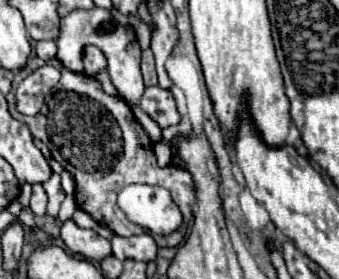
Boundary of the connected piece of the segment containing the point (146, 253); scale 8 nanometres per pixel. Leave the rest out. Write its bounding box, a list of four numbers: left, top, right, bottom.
[112,233,156,261]

